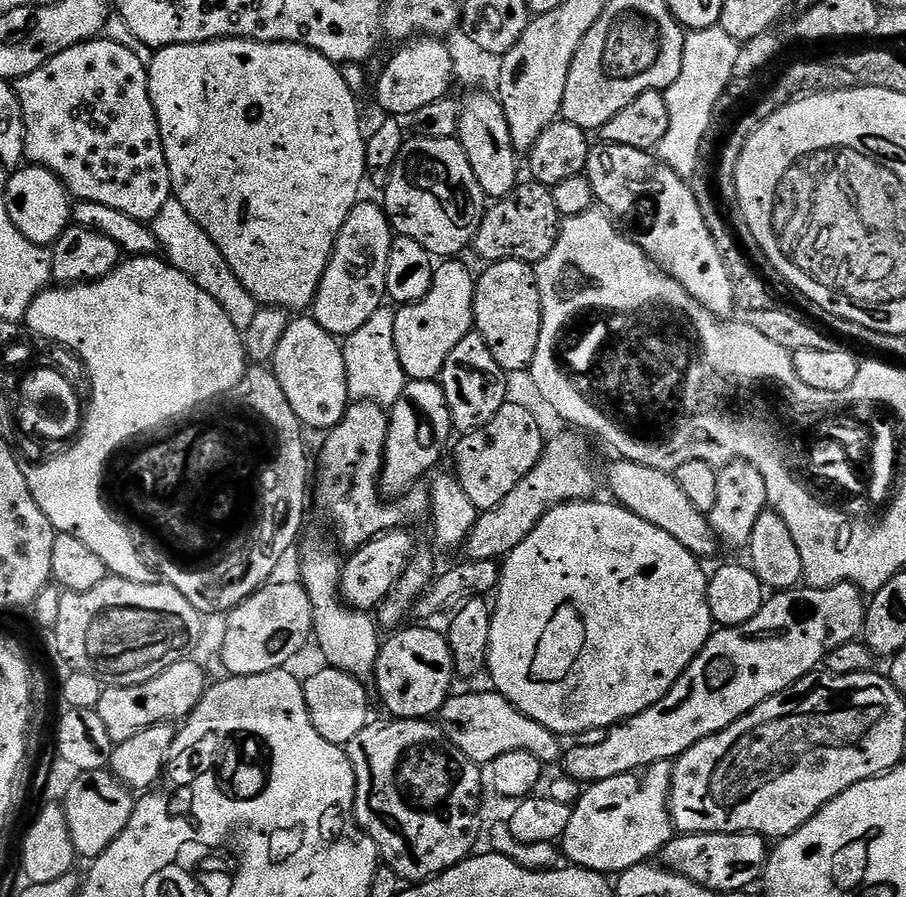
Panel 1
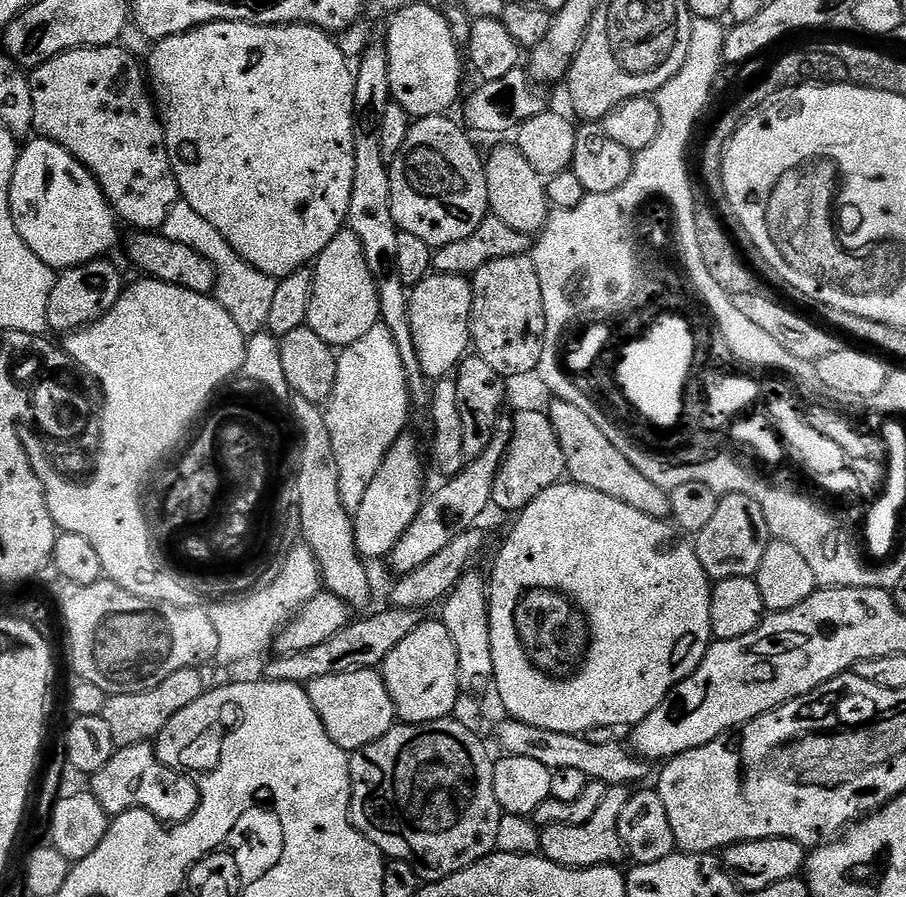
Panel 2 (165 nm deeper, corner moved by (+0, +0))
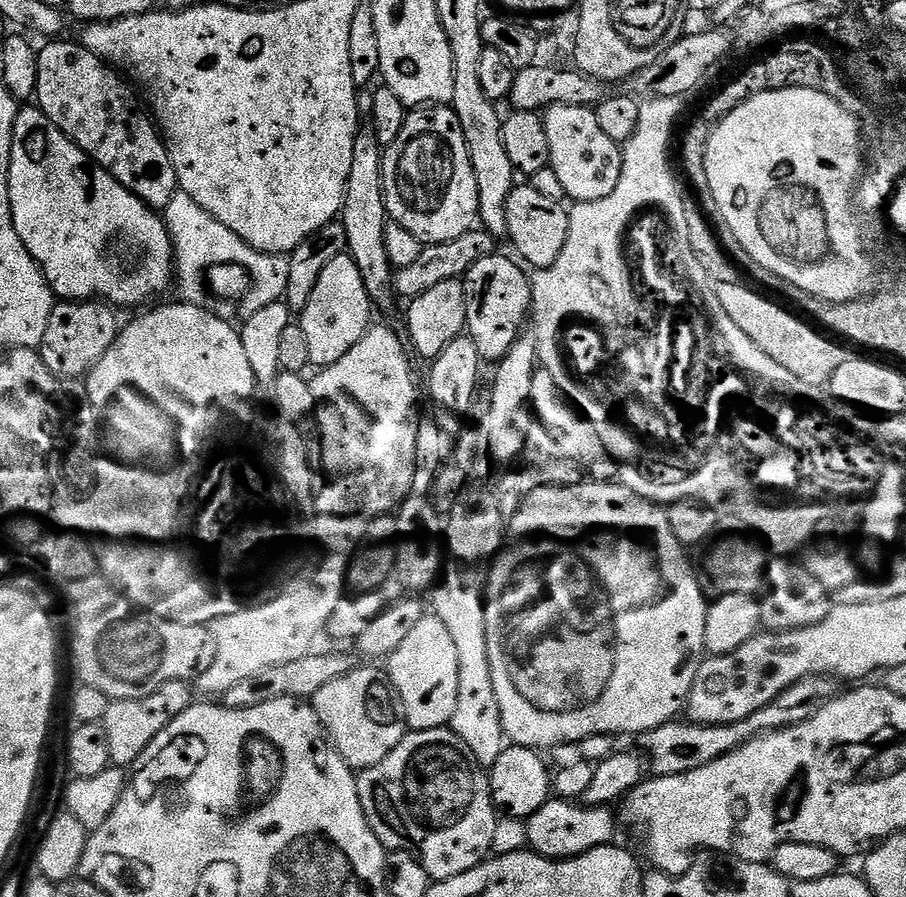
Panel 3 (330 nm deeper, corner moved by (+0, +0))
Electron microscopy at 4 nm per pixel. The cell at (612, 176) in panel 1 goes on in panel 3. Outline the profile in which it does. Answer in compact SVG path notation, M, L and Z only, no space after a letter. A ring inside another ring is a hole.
M555 104L545 108L542 115L546 138L550 141L550 167L562 181L565 197L572 202L598 202L598 198L611 194L622 174L622 148L601 130L595 111L582 106Z

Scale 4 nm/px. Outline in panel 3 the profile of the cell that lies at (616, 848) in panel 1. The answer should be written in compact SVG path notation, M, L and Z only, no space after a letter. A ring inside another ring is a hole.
M550 798L538 811L528 817L528 848L539 856L548 856L551 860L570 860L573 856L581 856L595 848L611 845L616 836L616 816L611 807L590 808L580 802Z

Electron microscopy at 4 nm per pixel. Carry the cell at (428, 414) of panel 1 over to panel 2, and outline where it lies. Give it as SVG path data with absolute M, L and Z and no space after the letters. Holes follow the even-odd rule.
M411 434L398 437L382 462L378 474L374 474L370 486L366 486L366 494L362 494L362 502L354 514L352 525L356 548L365 561L373 562L372 560L380 560L383 556L384 559L391 557L398 538L402 538L402 534L418 514L425 495L424 472L420 469L419 452L420 448Z

